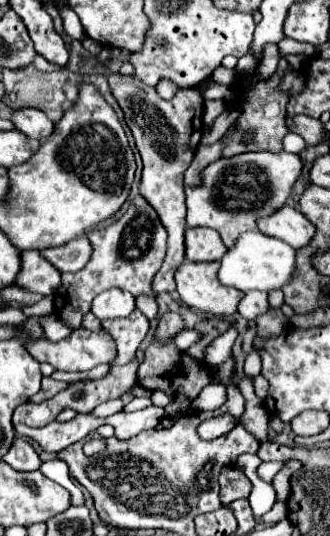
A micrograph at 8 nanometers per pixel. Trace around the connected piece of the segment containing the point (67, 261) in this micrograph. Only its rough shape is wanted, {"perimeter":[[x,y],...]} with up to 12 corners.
{"perimeter":[[86,235],[40,251],[60,273],[74,273],[90,259]]}

